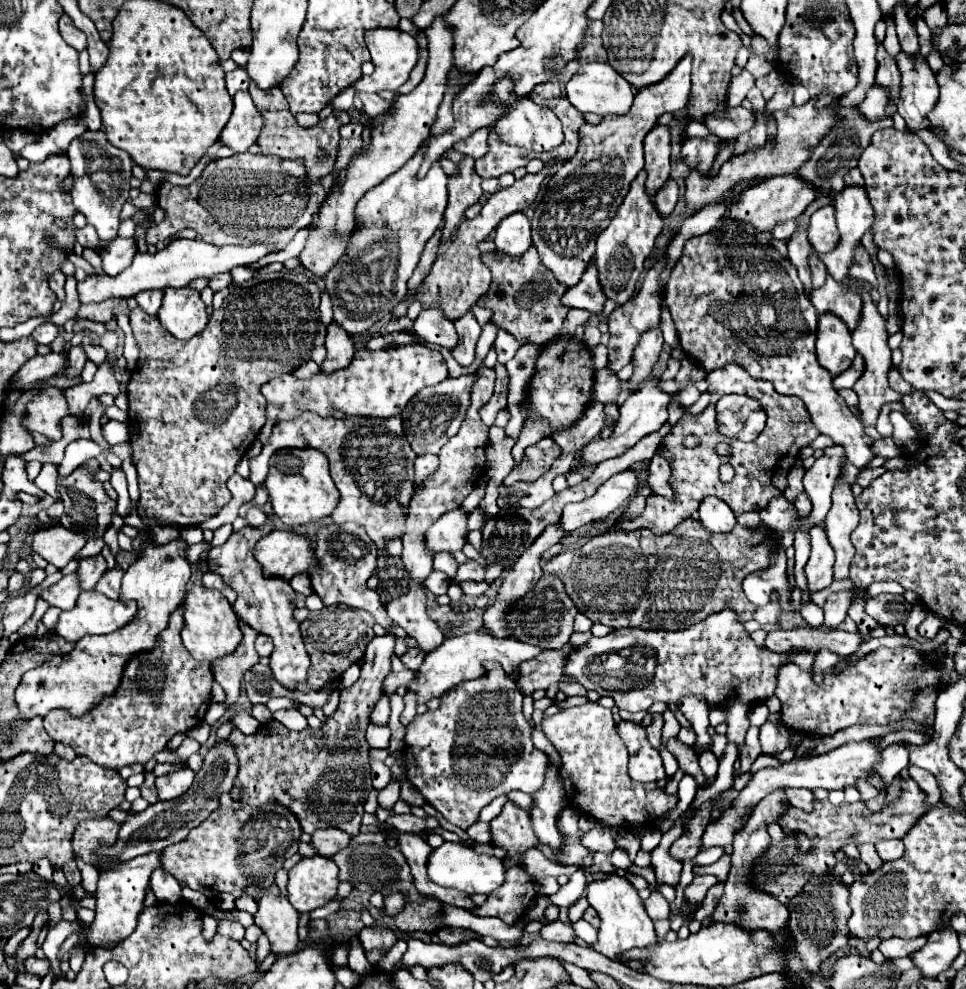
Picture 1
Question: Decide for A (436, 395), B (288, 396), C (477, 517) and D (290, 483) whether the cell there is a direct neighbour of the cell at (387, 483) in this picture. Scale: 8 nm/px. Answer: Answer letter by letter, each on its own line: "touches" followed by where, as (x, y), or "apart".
A: touches (405, 436)
B: touches (302, 414)
C: apart
D: touches (328, 469)

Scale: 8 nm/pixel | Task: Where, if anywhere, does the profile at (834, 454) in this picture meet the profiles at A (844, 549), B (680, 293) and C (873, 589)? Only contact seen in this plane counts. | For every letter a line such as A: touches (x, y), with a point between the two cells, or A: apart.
A: touches (830, 500)
B: touches (843, 450)
C: apart

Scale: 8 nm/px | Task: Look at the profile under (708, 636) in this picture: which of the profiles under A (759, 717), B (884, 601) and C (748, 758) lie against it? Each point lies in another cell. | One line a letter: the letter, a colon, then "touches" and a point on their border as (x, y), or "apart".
A: touches (750, 712)
B: apart
C: touches (745, 733)

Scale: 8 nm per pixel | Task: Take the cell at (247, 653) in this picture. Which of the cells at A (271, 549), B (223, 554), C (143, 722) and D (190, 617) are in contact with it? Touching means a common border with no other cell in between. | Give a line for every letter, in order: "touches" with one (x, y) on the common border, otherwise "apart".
A: apart
B: touches (249, 625)
C: touches (212, 672)
D: touches (237, 645)

